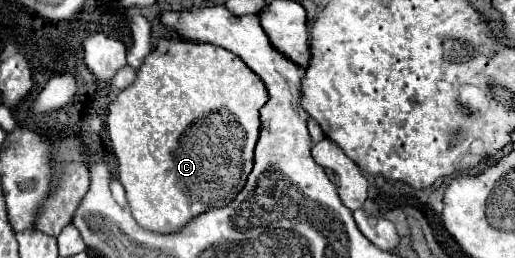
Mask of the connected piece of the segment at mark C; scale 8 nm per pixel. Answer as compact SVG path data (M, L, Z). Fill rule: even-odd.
M161 39L155 45L153 55L149 55L149 59L145 59L145 63L137 69L137 79L127 89L123 89L115 97L115 101L109 105L109 117L107 117L113 153L119 163L119 167L117 167L119 181L125 187L127 201L129 201L135 221L149 231L171 233L208 209L225 207L227 203L231 203L235 199L235 195L243 189L243 185L253 169L253 151L255 151L255 143L259 139L259 127L261 127L259 109L267 103L267 99L269 99L269 95L267 95L261 79L257 79L257 75L253 75L253 71L249 71L249 67L245 67L245 63L241 63L241 59L237 59L237 55L233 55L231 51L225 51L223 47L215 47L209 43L193 43L193 41L185 41L185 39Z

